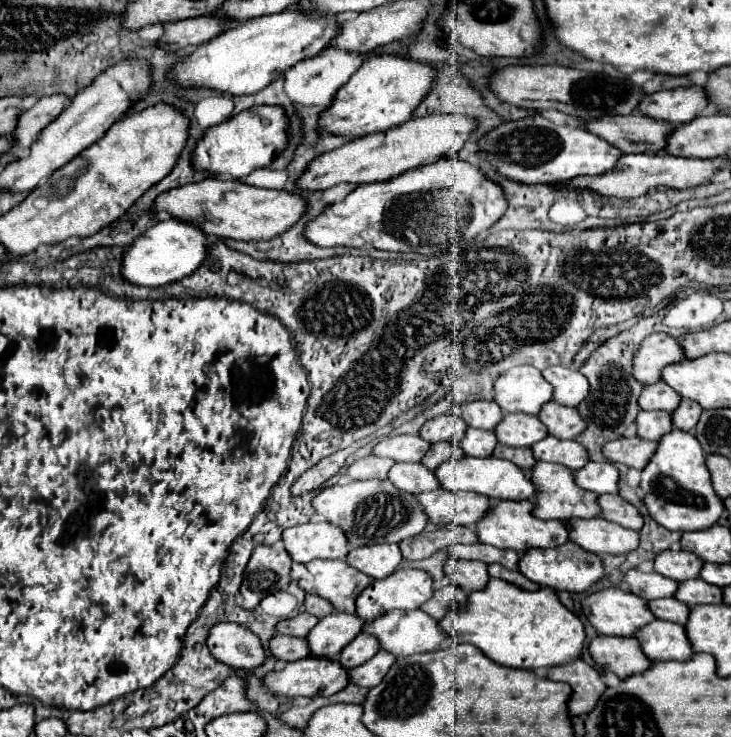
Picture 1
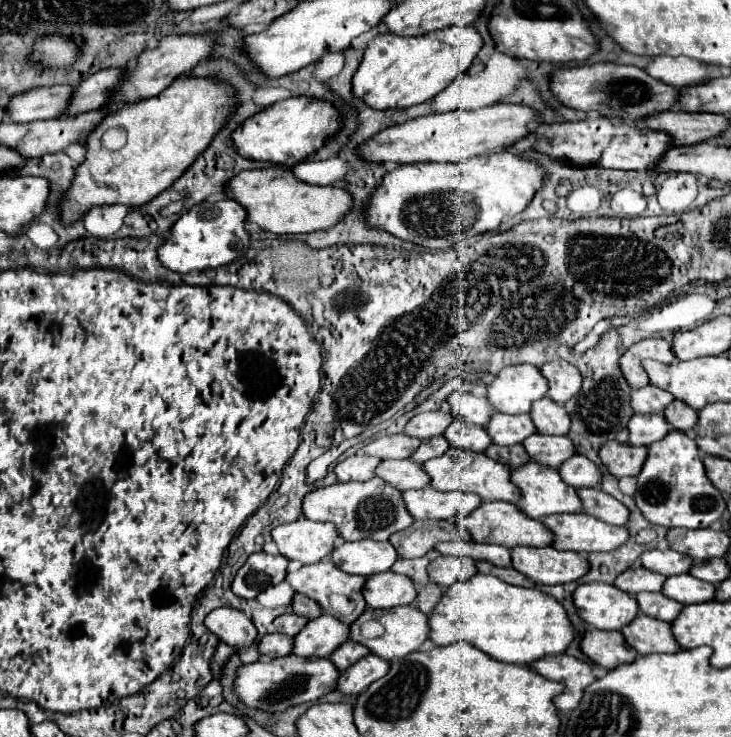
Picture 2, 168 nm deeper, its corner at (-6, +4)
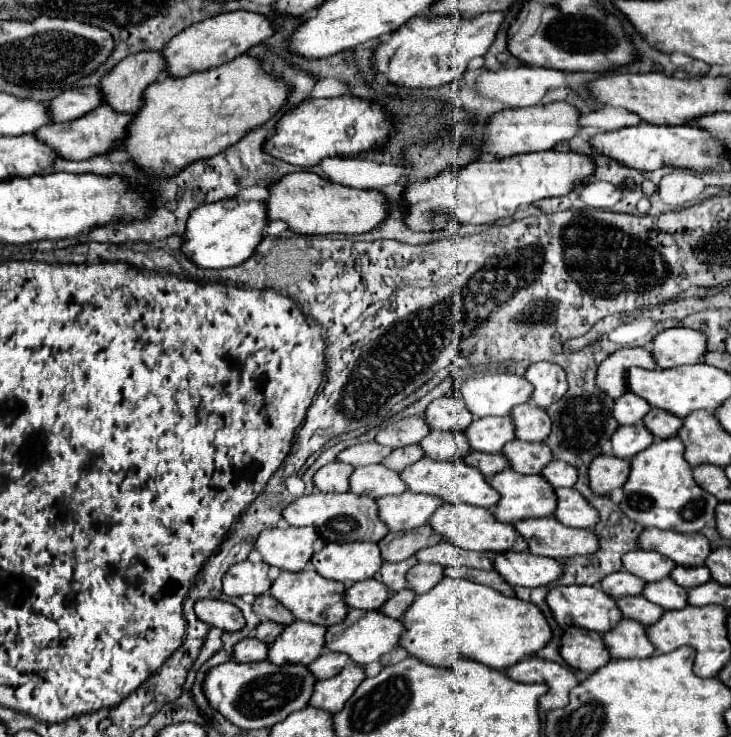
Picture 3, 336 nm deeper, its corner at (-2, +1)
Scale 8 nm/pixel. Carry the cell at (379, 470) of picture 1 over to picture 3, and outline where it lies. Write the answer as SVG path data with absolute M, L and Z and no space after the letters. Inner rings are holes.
M331 462L319 468L313 476L313 484L319 492L347 492L347 478L353 466L343 466L341 462Z

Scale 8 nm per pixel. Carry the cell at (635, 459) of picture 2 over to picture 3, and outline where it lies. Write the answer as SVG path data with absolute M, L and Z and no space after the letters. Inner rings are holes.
M599 456L589 466L589 488L597 496L609 496L613 488L621 488L629 478L629 462L613 456Z

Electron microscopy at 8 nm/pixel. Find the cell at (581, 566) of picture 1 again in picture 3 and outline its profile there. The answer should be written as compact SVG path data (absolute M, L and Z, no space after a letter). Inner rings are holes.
M503 552L493 556L493 568L499 576L511 586L547 586L559 574L563 574L563 566L559 560L533 556L527 552Z

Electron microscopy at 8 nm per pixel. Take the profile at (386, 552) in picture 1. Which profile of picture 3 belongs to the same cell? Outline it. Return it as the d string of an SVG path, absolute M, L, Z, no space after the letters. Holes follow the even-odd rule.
M329 542L313 554L311 564L323 578L351 586L353 582L373 578L381 568L383 558L373 542Z

